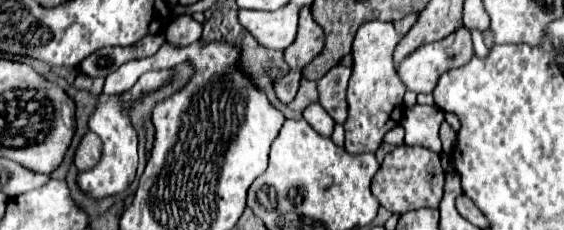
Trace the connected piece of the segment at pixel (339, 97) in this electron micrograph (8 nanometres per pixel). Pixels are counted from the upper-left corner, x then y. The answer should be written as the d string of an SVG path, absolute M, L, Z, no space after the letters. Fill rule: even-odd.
M334 66L328 76L318 80L320 104L334 118L336 124L344 124L346 120L346 86L350 78L350 68Z

